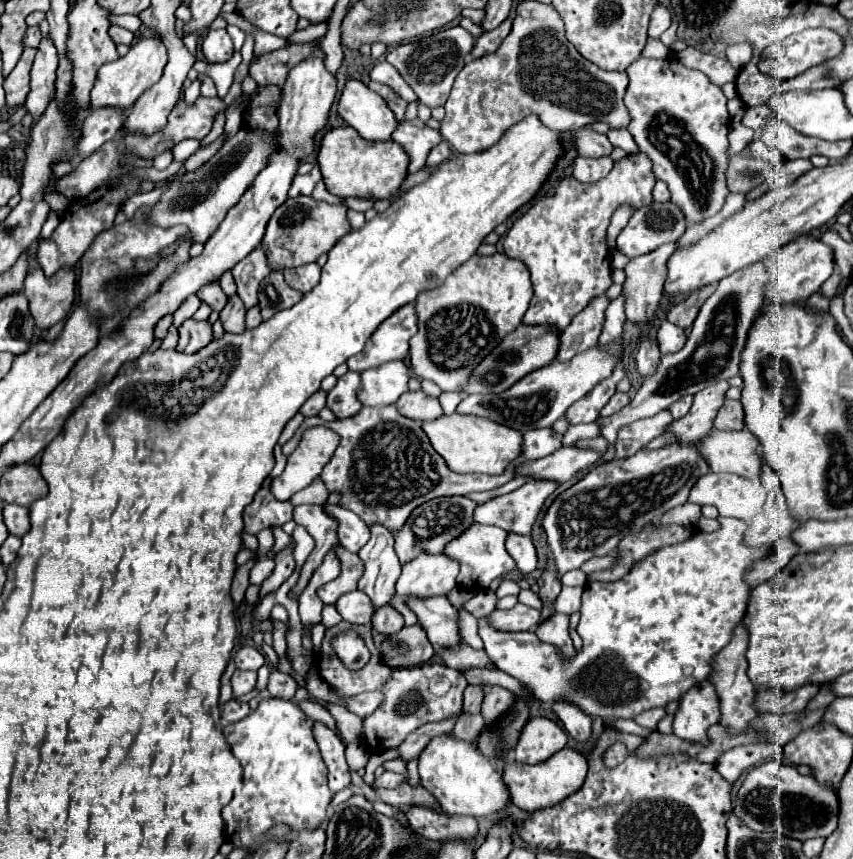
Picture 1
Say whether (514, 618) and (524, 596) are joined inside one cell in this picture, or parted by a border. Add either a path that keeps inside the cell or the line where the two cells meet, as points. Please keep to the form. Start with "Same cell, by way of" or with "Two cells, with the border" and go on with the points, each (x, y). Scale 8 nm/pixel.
Two cells, with the border (518, 602), (522, 603), (523, 605), (529, 606), (530, 608), (540, 610)

